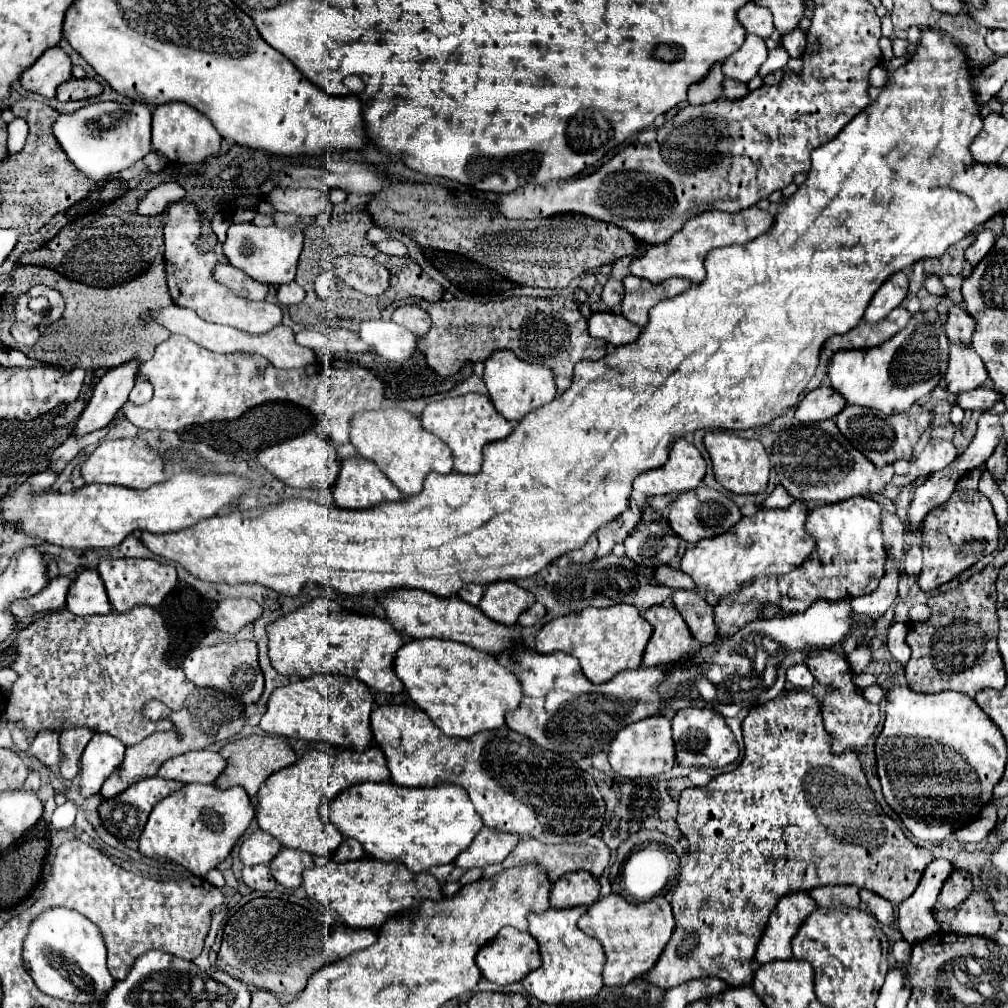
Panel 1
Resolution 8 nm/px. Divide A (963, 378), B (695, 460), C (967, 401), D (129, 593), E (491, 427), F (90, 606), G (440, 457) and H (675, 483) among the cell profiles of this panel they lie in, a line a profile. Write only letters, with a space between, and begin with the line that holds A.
A
B H
C
D
E
F
G

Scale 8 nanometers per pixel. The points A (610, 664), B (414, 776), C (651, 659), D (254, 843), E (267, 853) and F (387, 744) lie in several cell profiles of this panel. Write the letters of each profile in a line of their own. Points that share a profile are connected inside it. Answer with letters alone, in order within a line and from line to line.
A
B F
C
D E

